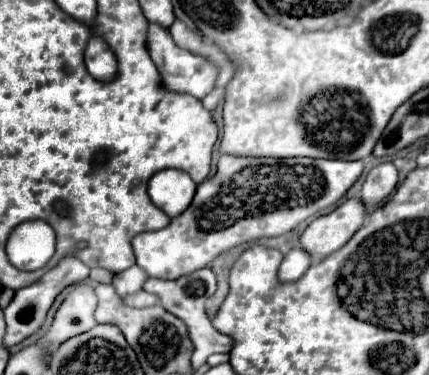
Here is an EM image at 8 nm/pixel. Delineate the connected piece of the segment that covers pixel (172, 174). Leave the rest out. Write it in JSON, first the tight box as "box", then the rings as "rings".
{"box":[149,169,197,218],"rings":[[[165,169],[151,177],[149,195],[151,201],[162,209],[169,217],[174,218],[193,201],[197,183],[185,171]]]}

